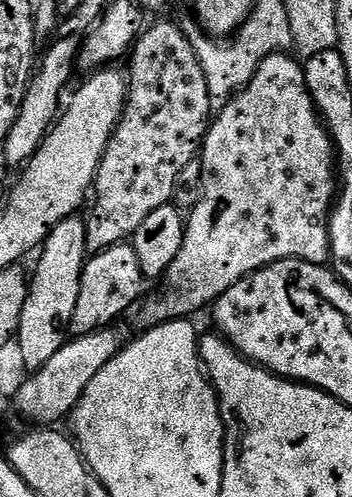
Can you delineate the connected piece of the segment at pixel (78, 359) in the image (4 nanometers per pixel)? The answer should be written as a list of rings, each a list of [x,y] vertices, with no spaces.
[[[118,325],[101,327],[98,331],[71,338],[60,353],[44,365],[44,369],[33,372],[19,389],[16,396],[19,413],[31,419],[34,425],[58,425],[65,415],[67,418],[80,401],[84,389],[88,389],[92,377],[96,377],[96,373],[100,373],[100,369],[104,369],[127,342],[128,335],[120,328]]]

